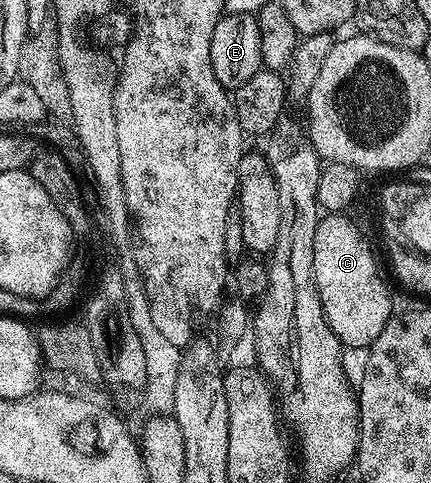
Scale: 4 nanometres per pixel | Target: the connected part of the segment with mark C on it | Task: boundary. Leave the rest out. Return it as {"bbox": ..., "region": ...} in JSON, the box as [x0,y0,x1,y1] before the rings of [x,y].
{"bbox":[314,213,394,349],"region":[[[328,213],[314,233],[314,281],[326,321],[345,348],[367,349],[394,314],[388,287],[376,268],[372,247],[344,213]]]}

